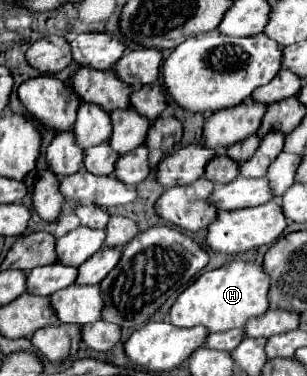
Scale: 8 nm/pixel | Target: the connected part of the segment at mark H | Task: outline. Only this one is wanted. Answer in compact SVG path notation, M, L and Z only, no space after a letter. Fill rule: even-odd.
M233 260L217 270L201 274L173 304L171 324L179 328L205 326L209 332L225 332L231 328L243 328L253 316L261 316L267 308L267 292L271 280L261 264L251 264L245 260Z

